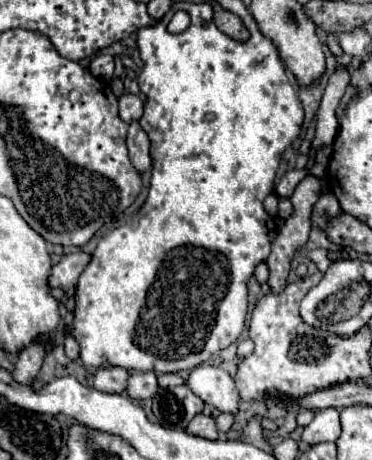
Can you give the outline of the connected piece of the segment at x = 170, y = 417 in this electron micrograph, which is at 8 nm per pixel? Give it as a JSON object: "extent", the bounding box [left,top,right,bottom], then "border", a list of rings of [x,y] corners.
{"extent":[153,387,205,429],"border":[[[187,387],[159,389],[153,397],[153,415],[167,429],[185,429],[189,421],[203,411],[205,403]]]}

